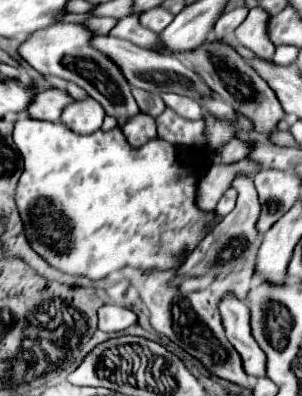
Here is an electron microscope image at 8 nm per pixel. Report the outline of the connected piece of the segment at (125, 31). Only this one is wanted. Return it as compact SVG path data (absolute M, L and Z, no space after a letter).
M124 16L118 18L116 26L110 30L110 36L118 36L124 40L130 40L142 48L150 48L156 42L156 34L152 34L148 28L140 26L138 16Z

